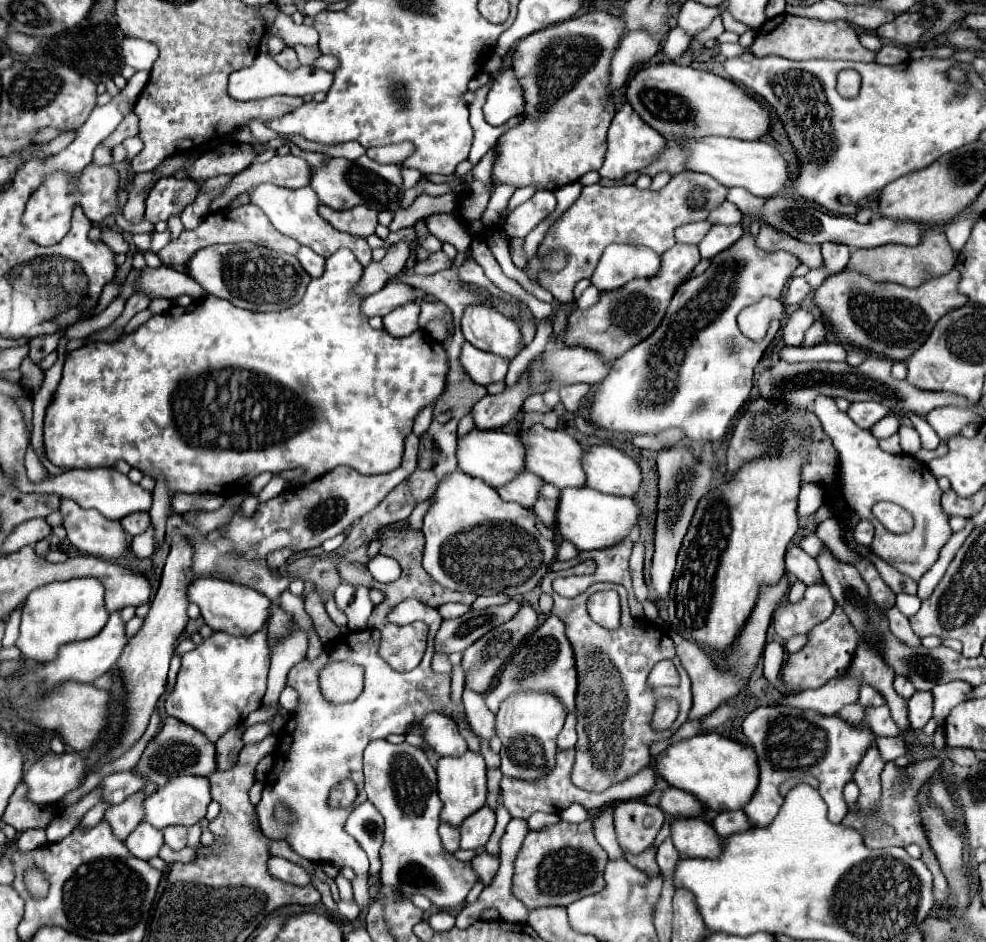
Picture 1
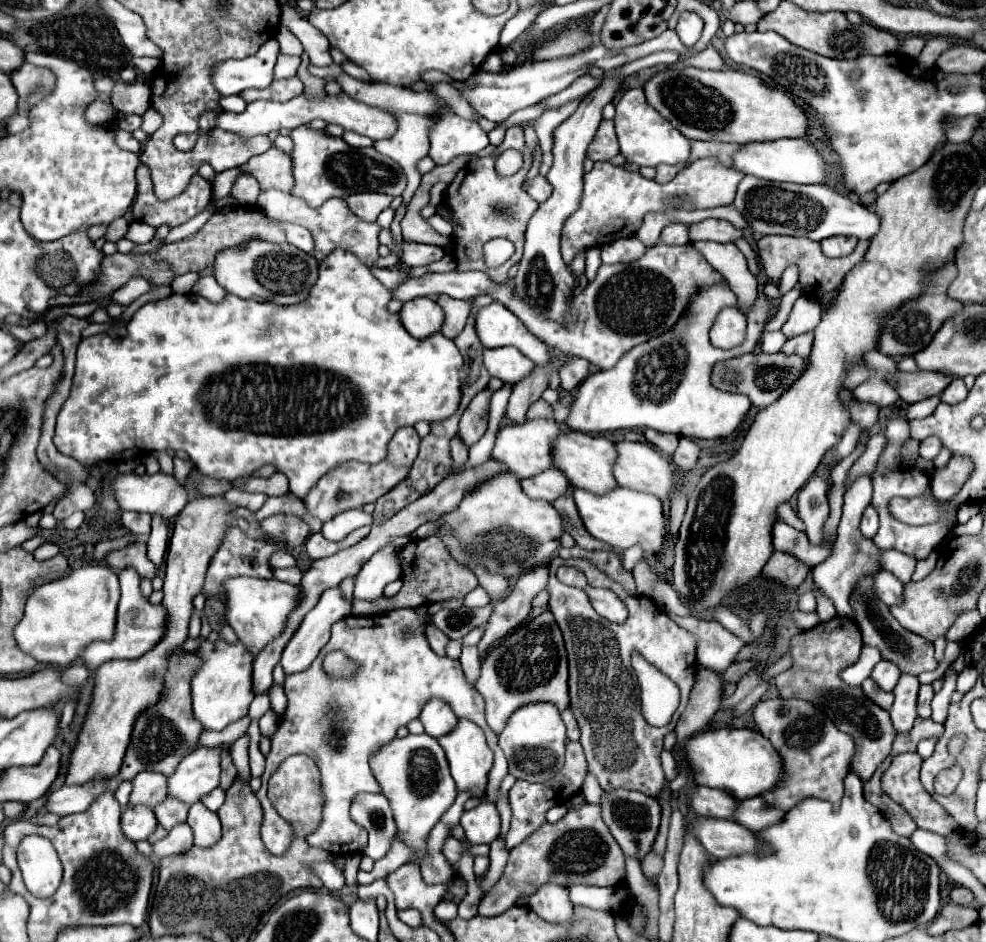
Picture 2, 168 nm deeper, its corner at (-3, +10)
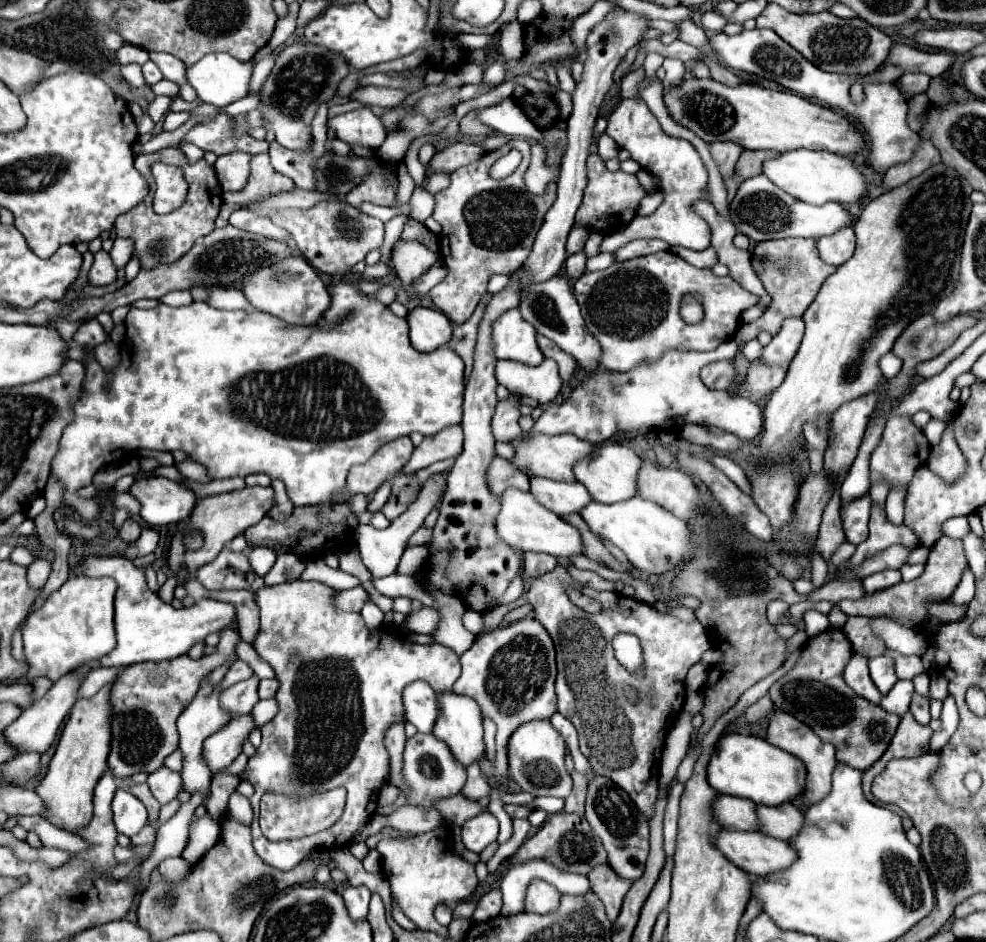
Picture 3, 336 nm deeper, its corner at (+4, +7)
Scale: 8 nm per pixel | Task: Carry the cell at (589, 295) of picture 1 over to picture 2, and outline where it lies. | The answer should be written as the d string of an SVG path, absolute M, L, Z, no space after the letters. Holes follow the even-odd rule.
M593 246L593 248L589 248L587 250L587 278L591 280L593 278L593 274L597 274L597 268L601 266L601 258L599 258L599 246Z

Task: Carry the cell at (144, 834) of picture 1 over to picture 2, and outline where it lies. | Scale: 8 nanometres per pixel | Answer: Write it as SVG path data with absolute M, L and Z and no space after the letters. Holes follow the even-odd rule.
M137 804L137 806L127 806L121 814L121 830L125 832L127 838L135 840L145 840L157 826L155 814L149 806Z

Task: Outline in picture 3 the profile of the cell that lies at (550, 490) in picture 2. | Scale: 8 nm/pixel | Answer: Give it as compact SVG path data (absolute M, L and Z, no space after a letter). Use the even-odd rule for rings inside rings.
M530 477L530 493L542 507L558 515L580 513L580 509L592 501L590 493L578 481L552 481Z

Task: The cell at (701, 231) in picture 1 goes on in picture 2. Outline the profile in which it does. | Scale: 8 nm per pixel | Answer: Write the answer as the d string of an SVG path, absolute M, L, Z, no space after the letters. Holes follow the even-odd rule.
M675 222L675 224L669 224L669 226L661 232L657 244L669 244L669 246L679 244L679 246L681 246L681 244L687 244L687 242L689 242L687 236L689 236L689 234L687 234L687 224Z

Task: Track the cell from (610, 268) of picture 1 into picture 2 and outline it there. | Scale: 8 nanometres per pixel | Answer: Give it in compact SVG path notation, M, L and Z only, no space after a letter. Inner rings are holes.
M635 236L613 240L611 244L601 246L601 260L603 264L619 264L619 262L633 262L645 254L647 246L637 240Z

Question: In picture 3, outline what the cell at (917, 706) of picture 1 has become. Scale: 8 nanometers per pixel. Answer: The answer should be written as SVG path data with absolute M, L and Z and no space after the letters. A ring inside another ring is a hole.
M914 693L912 697L912 703L910 703L910 713L914 715L914 719L920 723L920 725L928 725L930 721L930 713L928 713L928 699Z

